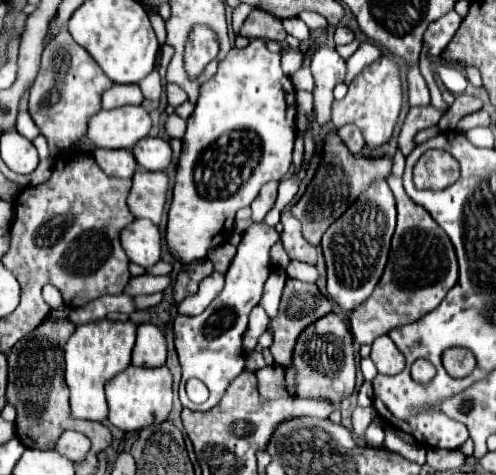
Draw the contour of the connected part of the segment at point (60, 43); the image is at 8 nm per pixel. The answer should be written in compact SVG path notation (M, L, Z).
M66 29L58 31L46 43L38 77L30 87L28 109L42 135L48 139L54 155L66 151L72 141L78 141L86 135L90 117L100 111L100 95L112 85L114 83L102 73L102 69L88 55L88 51L76 45L76 41Z

